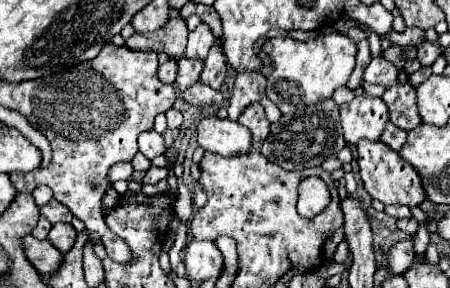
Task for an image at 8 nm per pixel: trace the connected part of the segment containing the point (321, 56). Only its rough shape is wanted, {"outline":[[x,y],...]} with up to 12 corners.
{"outline":[[344,33],[308,43],[276,35],[266,97],[282,113],[348,83],[356,43]]}

